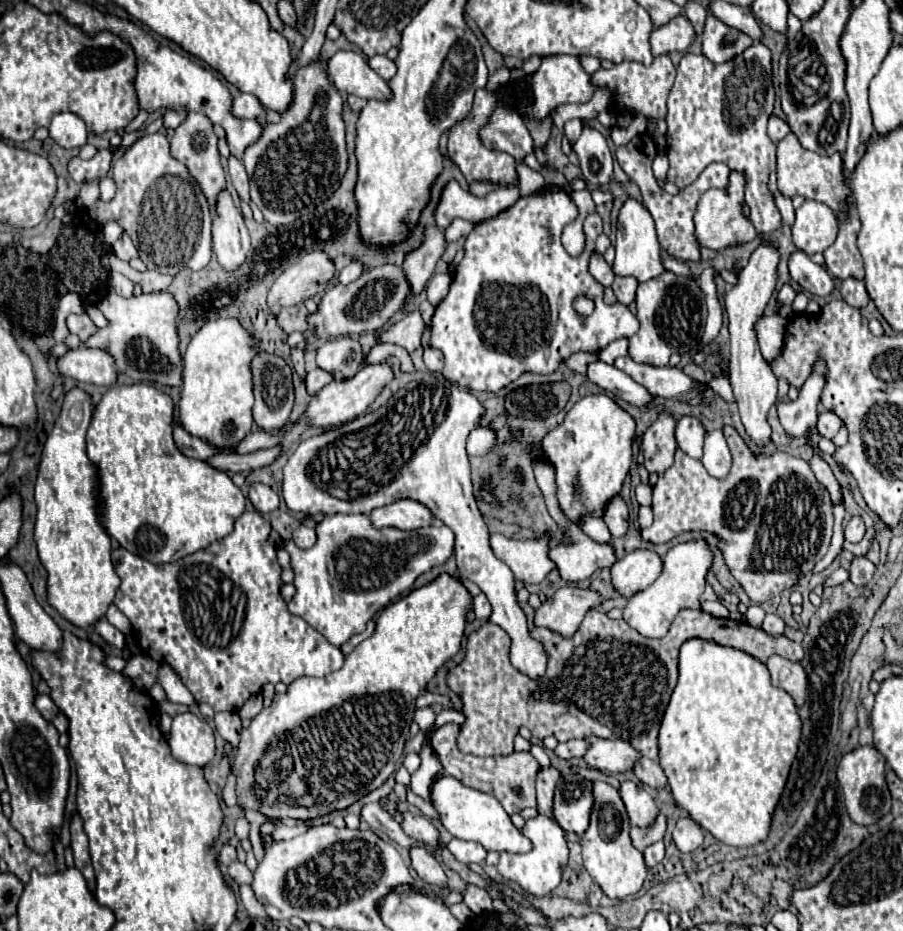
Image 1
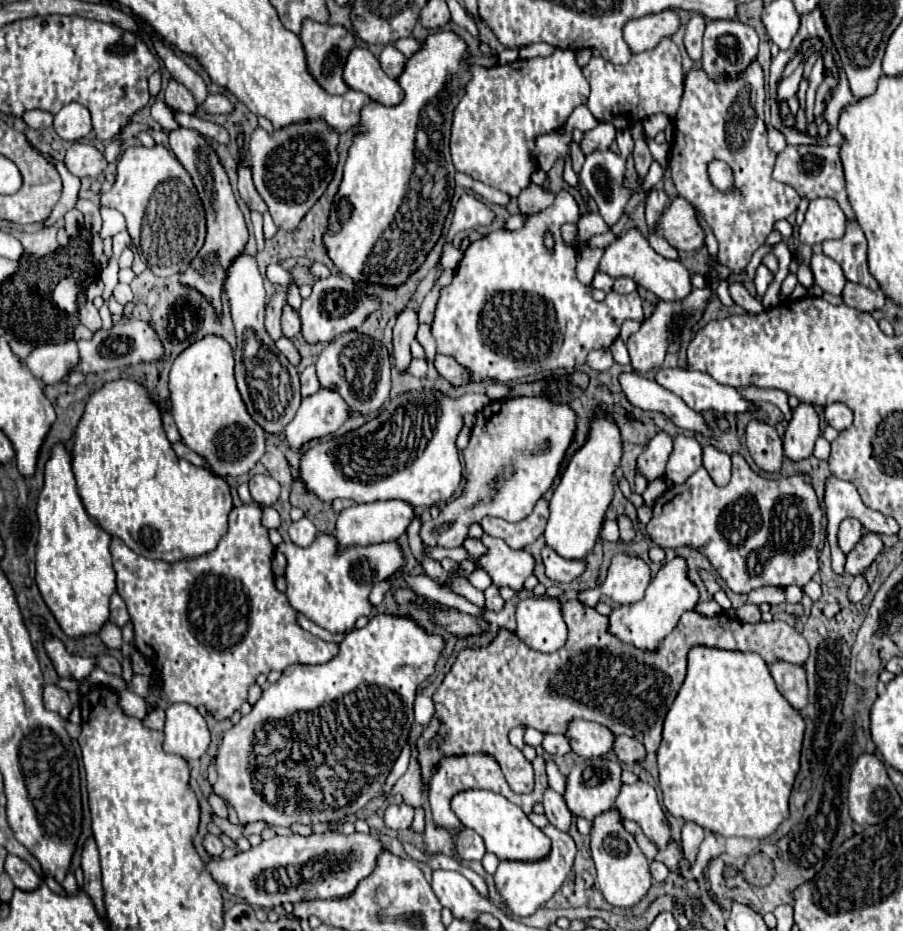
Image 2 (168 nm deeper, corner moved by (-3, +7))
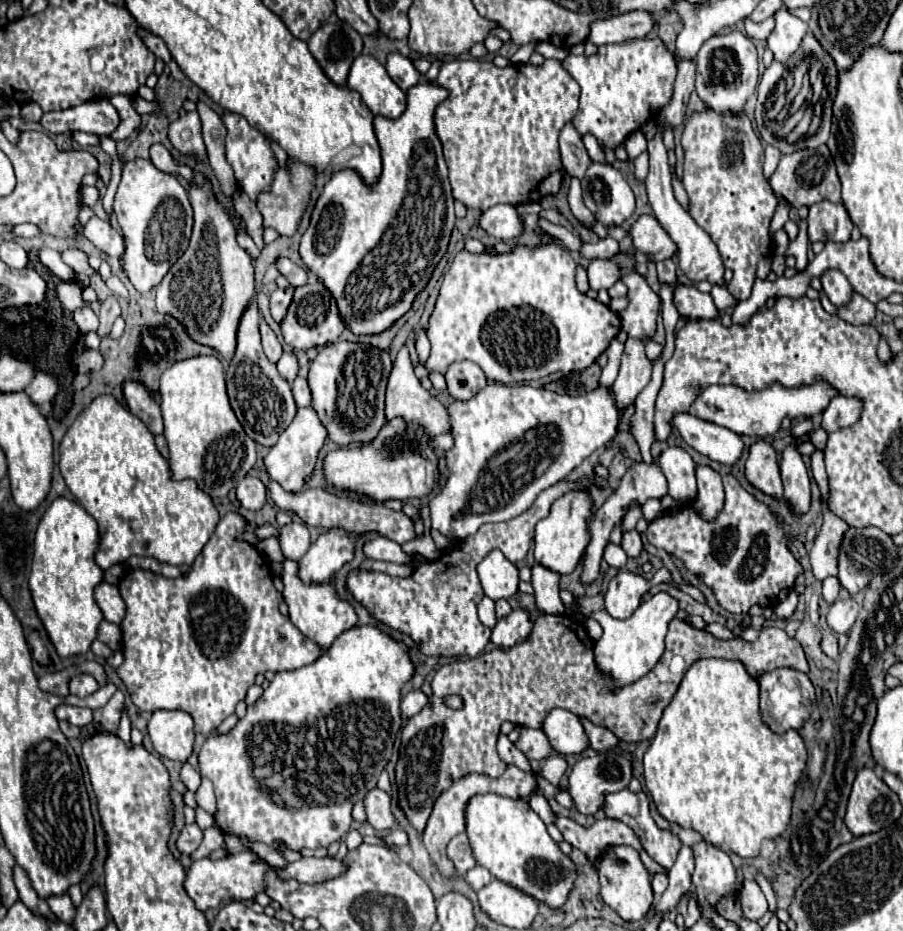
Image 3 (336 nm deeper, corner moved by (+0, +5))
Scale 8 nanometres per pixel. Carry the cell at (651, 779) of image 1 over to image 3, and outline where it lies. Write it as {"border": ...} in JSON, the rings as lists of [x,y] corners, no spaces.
{"border":[[[581,717],[581,723],[583,723],[583,729],[587,733],[589,747],[593,747],[595,751],[607,751],[607,749],[611,749],[619,743],[619,739],[609,729],[605,729],[601,725],[595,725],[595,723],[591,723],[583,717]]]}

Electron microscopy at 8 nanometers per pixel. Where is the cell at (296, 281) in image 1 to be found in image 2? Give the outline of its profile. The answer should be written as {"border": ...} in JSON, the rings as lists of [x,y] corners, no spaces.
{"border":[[[276,291],[272,297],[270,297],[270,301],[268,301],[268,305],[266,305],[266,331],[270,333],[270,337],[276,341],[278,337],[280,337],[280,319],[282,319],[282,311],[284,311],[284,305],[288,303],[286,301],[288,299],[288,295],[286,295],[286,291]]]}

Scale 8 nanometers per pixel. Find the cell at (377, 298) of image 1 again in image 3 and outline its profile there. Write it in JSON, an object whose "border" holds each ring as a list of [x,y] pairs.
{"border":[[[311,277],[307,279],[307,285],[297,287],[293,301],[287,309],[287,315],[281,321],[281,333],[287,345],[291,345],[293,349],[313,349],[313,347],[321,347],[327,343],[335,343],[339,339],[339,335],[345,331],[345,323],[337,311],[337,303],[331,297],[331,293],[325,289],[325,285]]]}

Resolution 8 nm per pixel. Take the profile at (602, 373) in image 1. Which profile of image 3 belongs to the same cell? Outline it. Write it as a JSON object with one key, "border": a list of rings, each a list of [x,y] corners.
{"border":[[[689,413],[675,415],[673,425],[679,429],[687,445],[691,445],[695,451],[709,457],[711,461],[723,465],[735,465],[743,453],[745,445],[741,437],[729,431],[727,427],[697,419]]]}

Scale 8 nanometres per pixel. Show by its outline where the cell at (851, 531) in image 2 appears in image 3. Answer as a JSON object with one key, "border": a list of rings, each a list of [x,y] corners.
{"border":[[[821,499],[821,513],[823,513],[823,527],[819,535],[815,537],[815,543],[809,551],[809,561],[813,575],[823,581],[837,573],[837,555],[839,555],[839,543],[843,539],[843,533],[849,529],[845,521],[835,517],[827,503]]]}

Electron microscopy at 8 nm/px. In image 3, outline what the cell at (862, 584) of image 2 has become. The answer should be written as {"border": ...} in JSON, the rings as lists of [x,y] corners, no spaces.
{"border":[[[853,599],[847,601],[835,601],[827,611],[827,623],[835,633],[847,633],[855,625],[859,613],[859,605]]]}

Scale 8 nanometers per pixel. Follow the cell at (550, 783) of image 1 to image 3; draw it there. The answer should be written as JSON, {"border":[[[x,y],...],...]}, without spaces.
{"border":[[[557,817],[555,825],[563,833],[565,841],[569,841],[573,847],[577,847],[579,851],[587,855],[593,867],[599,865],[597,859],[605,853],[607,847],[613,847],[613,845],[633,845],[635,849],[641,847],[635,833],[617,819],[605,817],[605,819],[595,821],[591,827],[583,827],[575,823],[573,819]]]}

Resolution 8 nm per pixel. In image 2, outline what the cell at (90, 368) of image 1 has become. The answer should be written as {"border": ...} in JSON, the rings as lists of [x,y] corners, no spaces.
{"border":[[[66,341],[60,345],[40,345],[24,359],[24,363],[46,385],[58,383],[78,365],[78,345],[76,341]]]}

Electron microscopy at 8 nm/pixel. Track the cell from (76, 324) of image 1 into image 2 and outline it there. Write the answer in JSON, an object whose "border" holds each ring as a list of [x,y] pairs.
{"border":[[[86,301],[86,303],[80,307],[78,319],[80,319],[80,323],[82,323],[84,327],[88,327],[90,331],[98,331],[98,329],[102,327],[100,313],[98,313],[98,309],[96,309],[90,301]]]}

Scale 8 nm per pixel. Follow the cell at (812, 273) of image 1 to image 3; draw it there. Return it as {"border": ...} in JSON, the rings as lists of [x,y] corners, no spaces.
{"border":[[[835,269],[833,271],[827,271],[827,273],[823,273],[821,283],[823,283],[825,295],[829,297],[829,301],[835,307],[841,307],[841,305],[845,305],[851,299],[853,289],[851,289],[847,277],[843,277],[843,273],[839,273]]]}

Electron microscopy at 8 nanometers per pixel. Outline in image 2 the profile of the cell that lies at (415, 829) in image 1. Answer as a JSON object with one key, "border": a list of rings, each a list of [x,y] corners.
{"border":[[[400,803],[400,805],[388,805],[384,811],[384,821],[390,829],[398,831],[398,829],[408,829],[414,821],[414,807]]]}

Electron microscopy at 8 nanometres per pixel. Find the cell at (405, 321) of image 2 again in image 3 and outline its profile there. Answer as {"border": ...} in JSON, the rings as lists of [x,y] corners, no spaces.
{"border":[[[403,347],[393,363],[393,371],[389,375],[389,383],[387,383],[387,403],[385,403],[385,415],[387,415],[387,421],[395,419],[395,417],[401,417],[405,419],[407,423],[415,421],[417,425],[423,425],[423,429],[427,429],[427,433],[431,437],[437,437],[437,435],[443,435],[447,433],[451,427],[449,427],[449,415],[447,415],[447,407],[443,407],[437,397],[433,397],[427,389],[423,389],[423,385],[419,383],[419,379],[415,377],[413,373],[413,365],[411,365],[411,359],[409,359],[409,353],[407,353],[407,347]]]}

